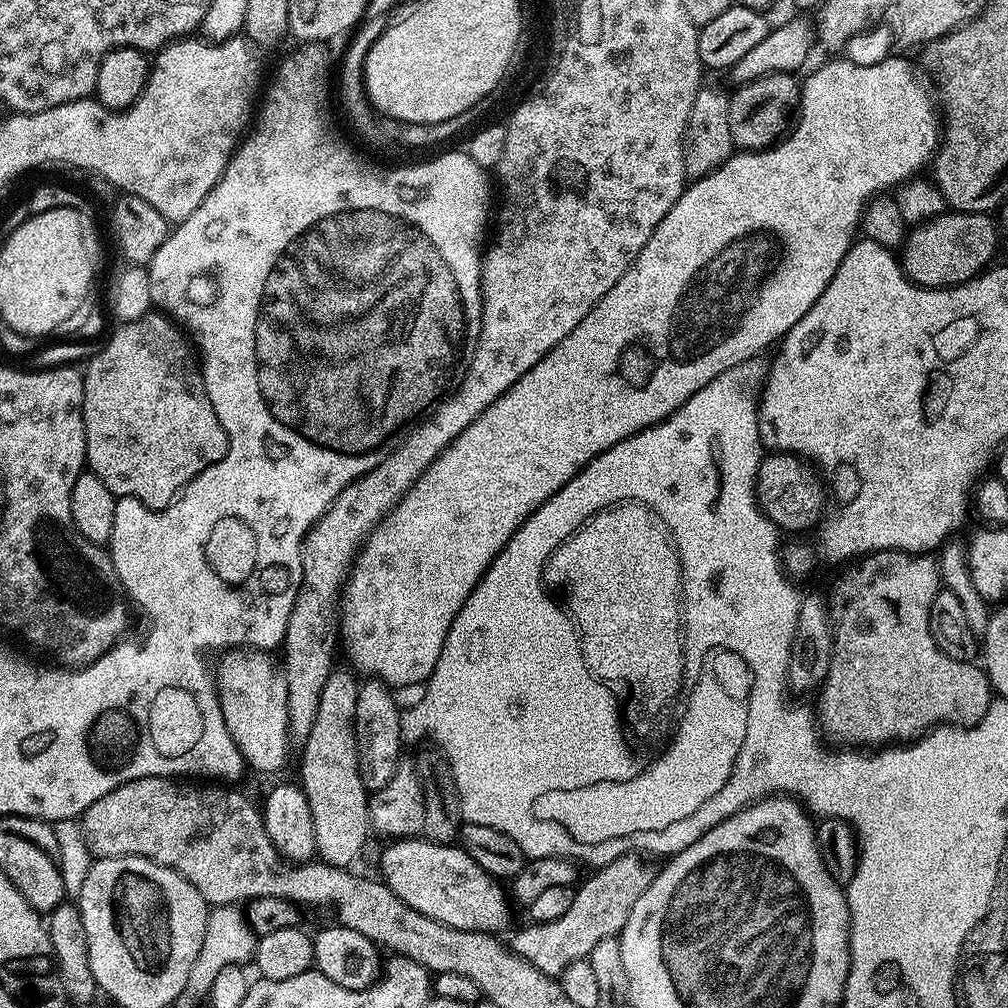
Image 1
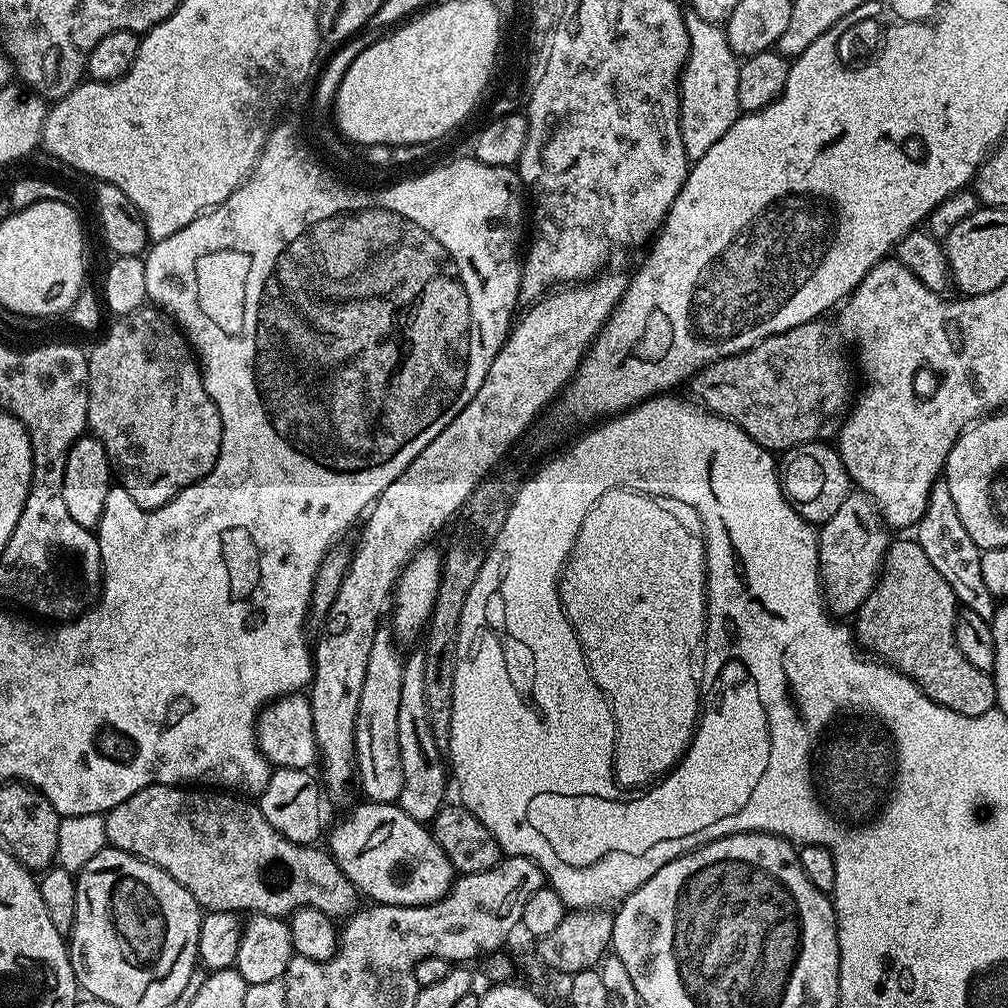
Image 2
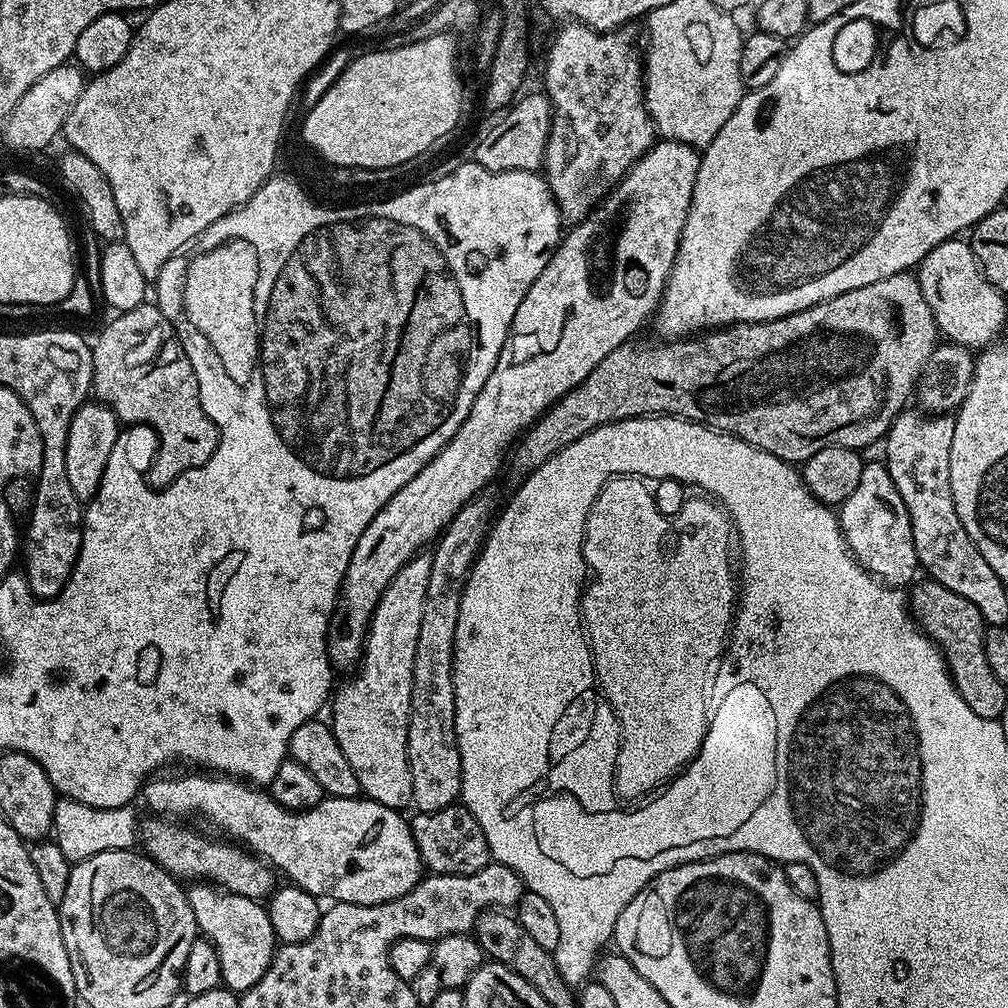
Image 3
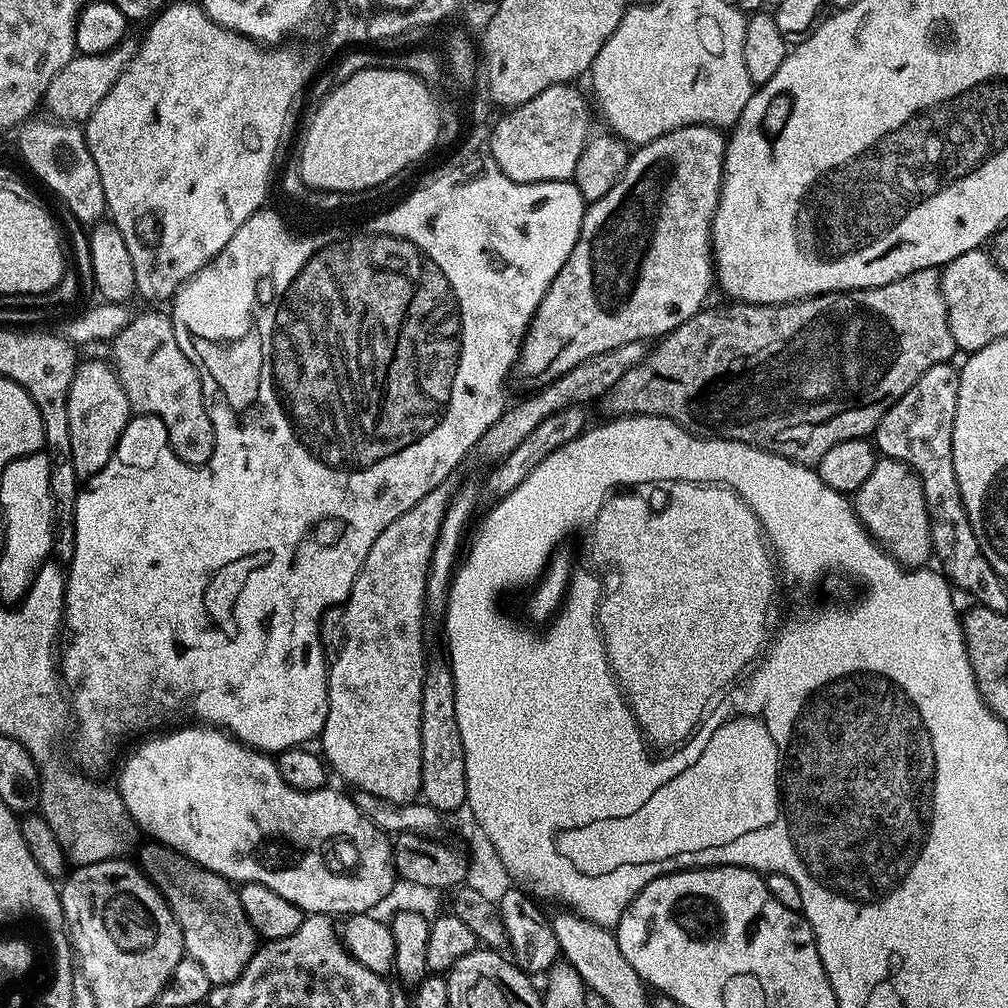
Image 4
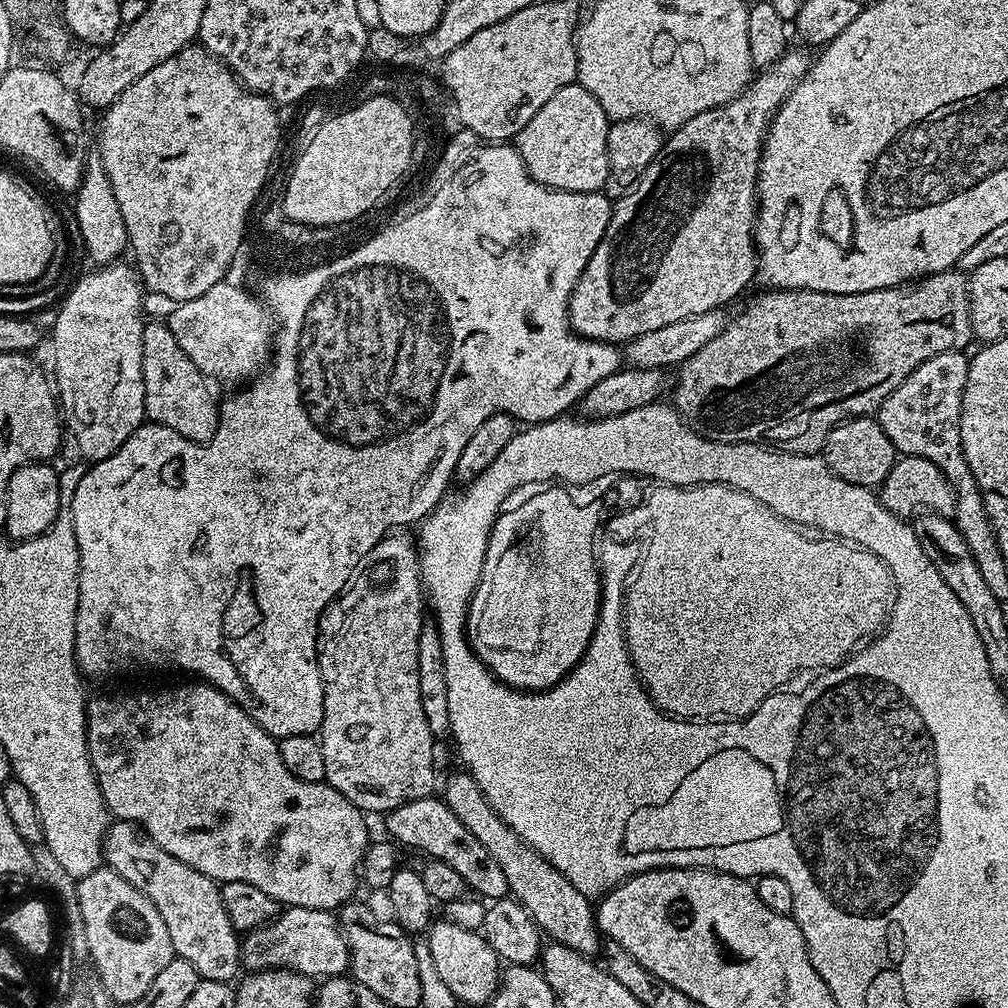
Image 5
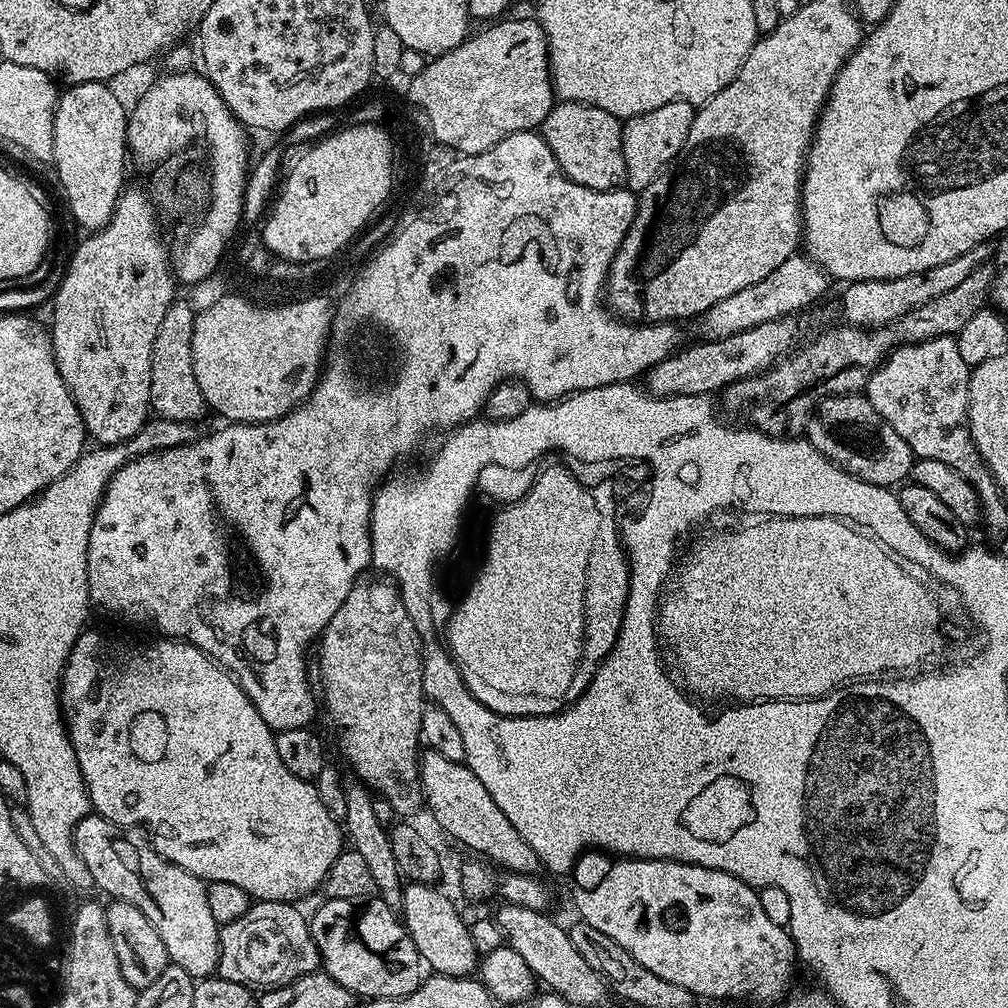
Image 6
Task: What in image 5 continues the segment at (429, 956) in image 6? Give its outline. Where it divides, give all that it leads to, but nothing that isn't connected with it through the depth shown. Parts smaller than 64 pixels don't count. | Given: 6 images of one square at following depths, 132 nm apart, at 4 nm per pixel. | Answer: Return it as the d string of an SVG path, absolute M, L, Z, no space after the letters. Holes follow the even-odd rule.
M448 918L437 919L426 932L431 957L434 958L435 969L439 971L439 976L447 986L450 986L451 993L461 1005L484 1006L500 987L502 961L479 931L471 932L463 926L465 926L463 923L453 922Z

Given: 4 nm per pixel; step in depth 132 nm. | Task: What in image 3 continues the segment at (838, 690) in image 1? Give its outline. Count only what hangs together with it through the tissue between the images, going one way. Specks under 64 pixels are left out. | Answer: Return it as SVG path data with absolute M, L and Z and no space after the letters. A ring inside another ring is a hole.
M931 578L922 580L910 592L912 619L944 653L948 672L952 675L958 694L968 696L968 660L976 660L976 676L980 676L980 668L984 668L984 659L986 659L982 643L986 627L984 619L978 614L978 610L970 606L970 602L966 602L966 598L962 598L962 594L954 594L954 590L946 590L946 586Z

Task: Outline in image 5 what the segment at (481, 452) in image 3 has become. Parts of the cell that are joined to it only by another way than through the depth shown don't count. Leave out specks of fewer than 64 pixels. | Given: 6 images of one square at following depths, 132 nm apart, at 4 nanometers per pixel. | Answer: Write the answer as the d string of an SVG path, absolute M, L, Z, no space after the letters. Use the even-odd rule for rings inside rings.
M789 50L784 53L772 67L761 71L759 75L748 81L747 88L736 96L729 104L720 109L703 112L675 129L672 136L663 141L663 148L653 158L641 174L640 179L628 189L623 197L615 201L612 217L586 266L586 270L578 281L578 304L580 300L579 335L586 340L602 340L605 344L623 345L625 342L638 338L638 334L650 334L650 330L659 330L662 326L670 326L670 322L682 322L682 318L690 318L694 314L706 314L706 310L724 308L747 286L752 275L758 272L758 253L754 243L754 229L758 219L758 181L760 179L760 152L764 148L764 137L782 102L794 90L794 86L808 73L810 56L804 52Z

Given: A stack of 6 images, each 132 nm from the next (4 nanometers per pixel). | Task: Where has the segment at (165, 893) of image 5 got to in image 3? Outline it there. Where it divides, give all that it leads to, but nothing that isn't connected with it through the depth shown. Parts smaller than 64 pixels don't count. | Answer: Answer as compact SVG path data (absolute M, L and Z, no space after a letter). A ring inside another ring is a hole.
M207 882L193 883L187 889L187 894L190 910L194 910L199 935L210 941L218 954L218 966L223 987L235 994L243 994L246 990L250 990L250 986L254 986L258 982L258 978L262 978L262 974L266 974L272 961L272 955L278 947L274 926L270 926L270 914L267 907L259 900L251 900L233 892L225 892L224 889Z

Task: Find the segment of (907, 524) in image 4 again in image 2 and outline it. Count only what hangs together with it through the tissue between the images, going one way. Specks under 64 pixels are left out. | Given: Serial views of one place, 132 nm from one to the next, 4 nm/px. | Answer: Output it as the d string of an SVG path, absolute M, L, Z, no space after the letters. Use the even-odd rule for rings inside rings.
M859 490L849 491L846 502L824 524L819 525L816 553L818 554L818 579L824 594L824 603L837 618L851 617L866 602L876 588L884 556L888 553L890 532L884 517L876 509L872 498Z

